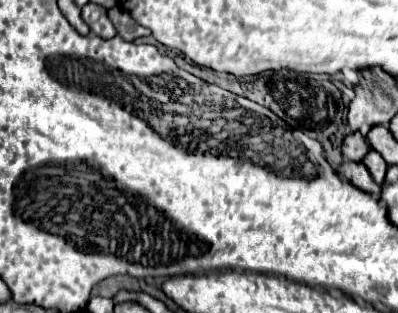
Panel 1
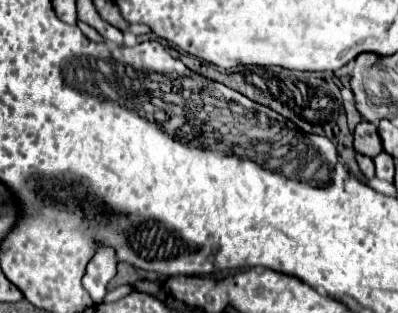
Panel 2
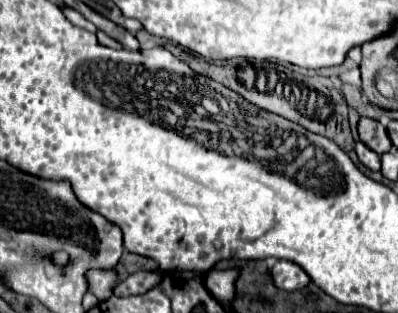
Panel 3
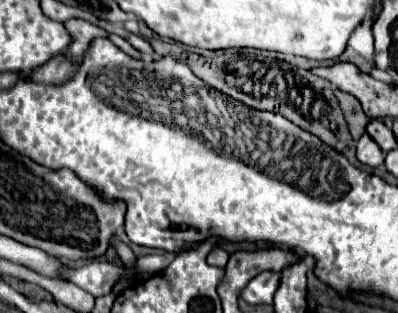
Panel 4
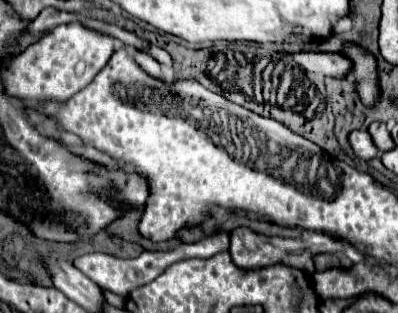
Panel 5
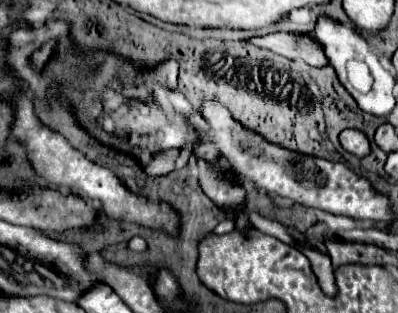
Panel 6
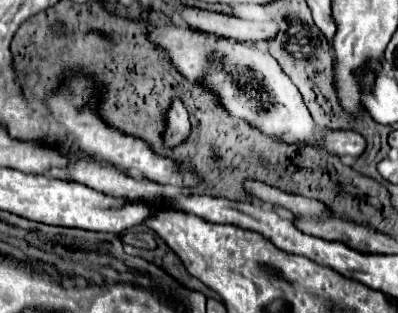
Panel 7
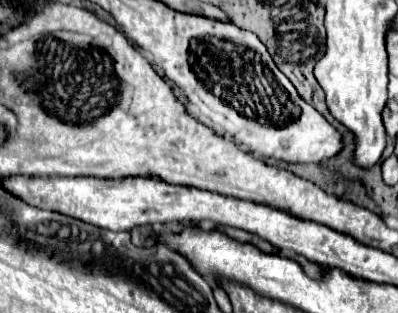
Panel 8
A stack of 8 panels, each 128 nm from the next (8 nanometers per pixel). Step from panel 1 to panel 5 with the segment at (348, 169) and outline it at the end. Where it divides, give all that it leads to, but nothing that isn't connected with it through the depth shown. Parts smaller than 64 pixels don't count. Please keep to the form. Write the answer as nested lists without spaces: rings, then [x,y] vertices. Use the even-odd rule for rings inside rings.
[[[354,130],[354,132],[350,132],[350,144],[352,144],[354,154],[358,158],[362,158],[362,160],[372,160],[372,158],[378,156],[378,148],[372,142],[372,136],[366,130]]]

